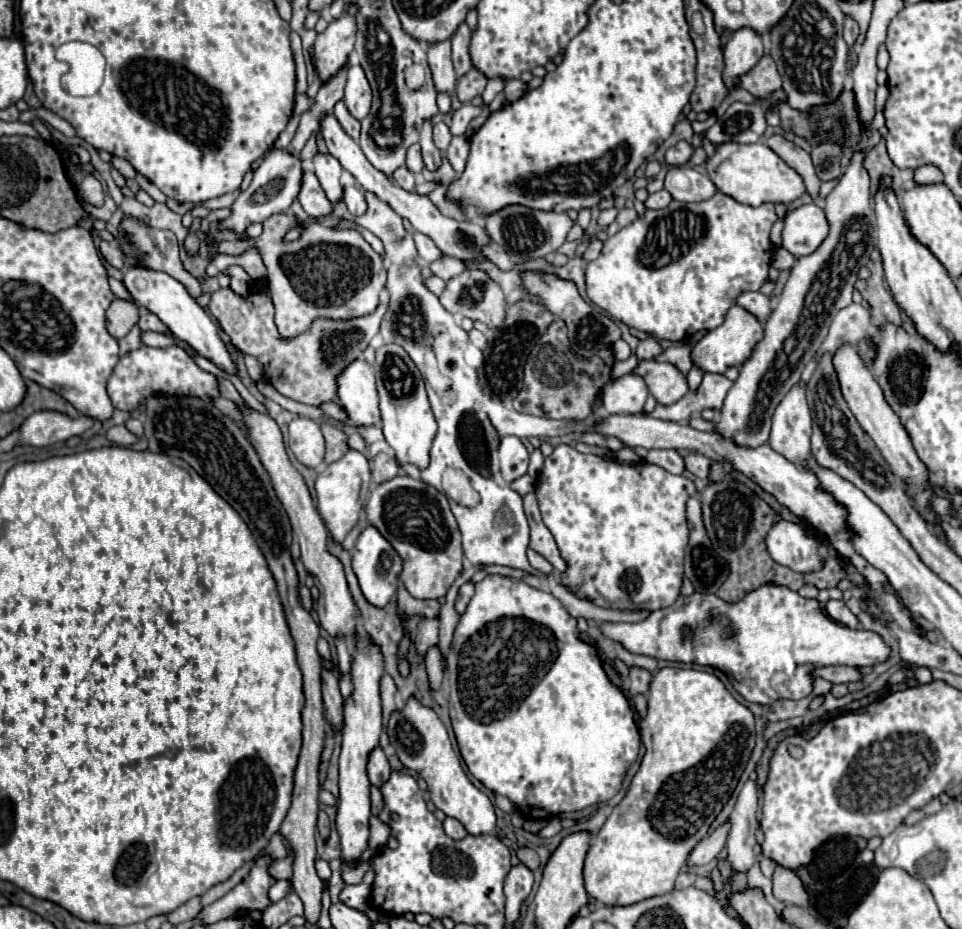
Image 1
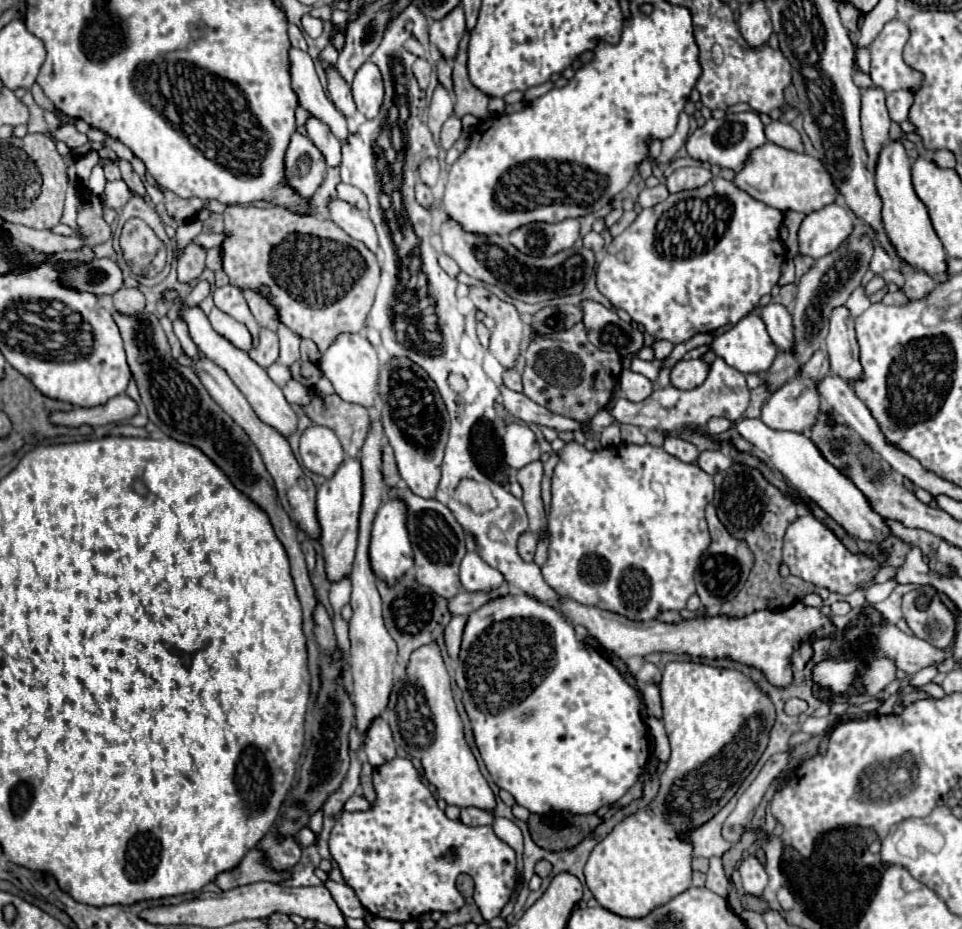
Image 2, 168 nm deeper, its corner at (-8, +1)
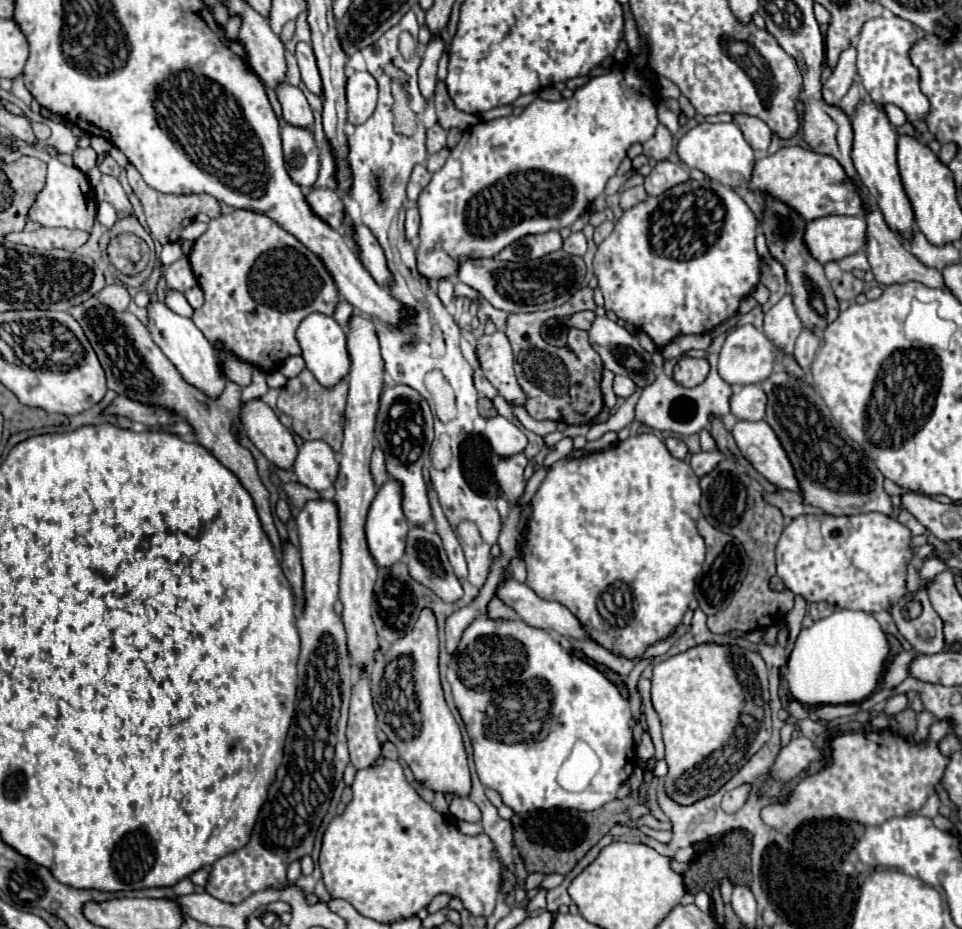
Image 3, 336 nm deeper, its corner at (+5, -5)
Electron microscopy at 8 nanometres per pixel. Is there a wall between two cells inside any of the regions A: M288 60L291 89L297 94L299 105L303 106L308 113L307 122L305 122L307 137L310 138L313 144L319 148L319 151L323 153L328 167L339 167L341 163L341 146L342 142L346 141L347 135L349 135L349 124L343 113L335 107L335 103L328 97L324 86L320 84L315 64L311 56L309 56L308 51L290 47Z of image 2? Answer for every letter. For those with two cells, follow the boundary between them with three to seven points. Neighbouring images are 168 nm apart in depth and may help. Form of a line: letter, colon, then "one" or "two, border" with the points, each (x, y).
A: two, border (308, 114), (310, 113), (318, 117), (341, 142)

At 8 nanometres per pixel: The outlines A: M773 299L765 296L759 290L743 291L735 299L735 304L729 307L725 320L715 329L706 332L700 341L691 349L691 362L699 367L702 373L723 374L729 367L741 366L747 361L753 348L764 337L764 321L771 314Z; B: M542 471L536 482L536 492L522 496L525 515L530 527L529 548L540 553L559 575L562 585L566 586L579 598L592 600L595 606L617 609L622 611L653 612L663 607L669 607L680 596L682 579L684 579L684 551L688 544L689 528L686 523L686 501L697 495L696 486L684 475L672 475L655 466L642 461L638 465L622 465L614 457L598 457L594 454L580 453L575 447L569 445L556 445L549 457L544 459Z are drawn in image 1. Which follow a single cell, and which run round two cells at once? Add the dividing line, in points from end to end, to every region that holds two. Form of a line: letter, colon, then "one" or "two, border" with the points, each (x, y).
A: two, border (735, 304), (746, 308), (762, 323)
B: two, border (536, 492), (542, 522), (552, 534), (556, 547), (566, 562), (566, 569), (559, 575)

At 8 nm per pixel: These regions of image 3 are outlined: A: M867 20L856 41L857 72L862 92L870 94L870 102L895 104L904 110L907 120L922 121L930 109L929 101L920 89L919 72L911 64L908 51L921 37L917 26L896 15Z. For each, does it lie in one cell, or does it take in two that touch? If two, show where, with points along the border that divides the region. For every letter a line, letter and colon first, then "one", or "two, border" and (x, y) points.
A: one

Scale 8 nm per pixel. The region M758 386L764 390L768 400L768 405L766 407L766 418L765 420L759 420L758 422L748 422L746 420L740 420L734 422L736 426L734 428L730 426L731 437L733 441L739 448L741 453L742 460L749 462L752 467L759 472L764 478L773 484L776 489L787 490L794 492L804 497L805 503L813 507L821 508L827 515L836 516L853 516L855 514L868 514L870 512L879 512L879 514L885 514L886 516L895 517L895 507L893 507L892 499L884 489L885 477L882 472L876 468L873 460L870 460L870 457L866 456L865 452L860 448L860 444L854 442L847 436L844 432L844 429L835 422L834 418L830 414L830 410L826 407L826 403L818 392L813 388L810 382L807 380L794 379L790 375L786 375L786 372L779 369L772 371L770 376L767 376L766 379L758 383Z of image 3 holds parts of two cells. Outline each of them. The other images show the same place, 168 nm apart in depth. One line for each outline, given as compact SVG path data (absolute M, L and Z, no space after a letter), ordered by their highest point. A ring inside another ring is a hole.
M777 369L758 383L758 386L764 390L768 400L765 421L777 434L786 454L790 457L794 473L802 485L802 496L805 503L821 508L825 514L834 515L834 517L870 512L879 512L879 514L891 517L896 516L892 499L884 489L885 477L882 472L876 468L874 461L866 456L860 448L860 444L851 440L844 429L835 422L822 396L816 392L810 382L794 379L794 377L786 375L786 372Z
M740 420L734 422L734 424L736 425L734 428L730 426L731 437L739 448L742 460L749 462L776 489L787 490L802 496L802 485L798 482L794 473L790 457L786 454L786 450L770 424L765 420L759 420L758 422Z

